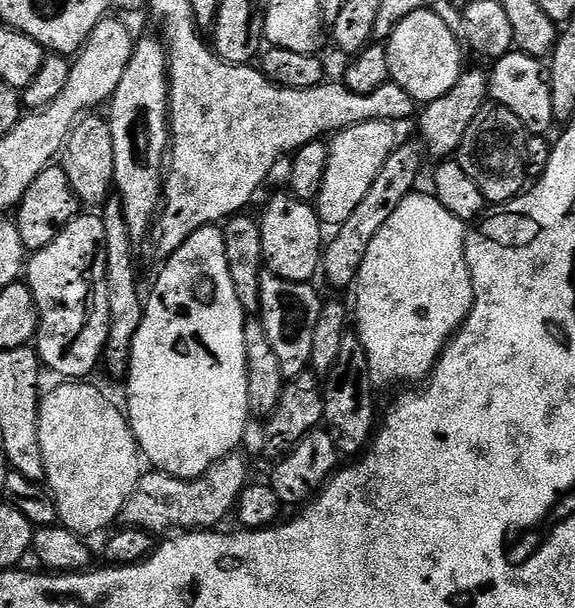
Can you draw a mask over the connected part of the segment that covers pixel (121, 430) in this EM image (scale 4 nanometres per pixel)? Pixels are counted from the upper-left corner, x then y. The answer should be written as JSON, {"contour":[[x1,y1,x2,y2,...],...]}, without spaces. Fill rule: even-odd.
{"contour":[[79,379,59,383,52,393,44,392,39,402,39,438,41,455,45,459,45,484,51,490,59,512,58,524,80,535,110,530,120,520,125,503,139,485,141,476,139,445,124,410,111,405,110,399,97,386,87,384,91,383]]}

